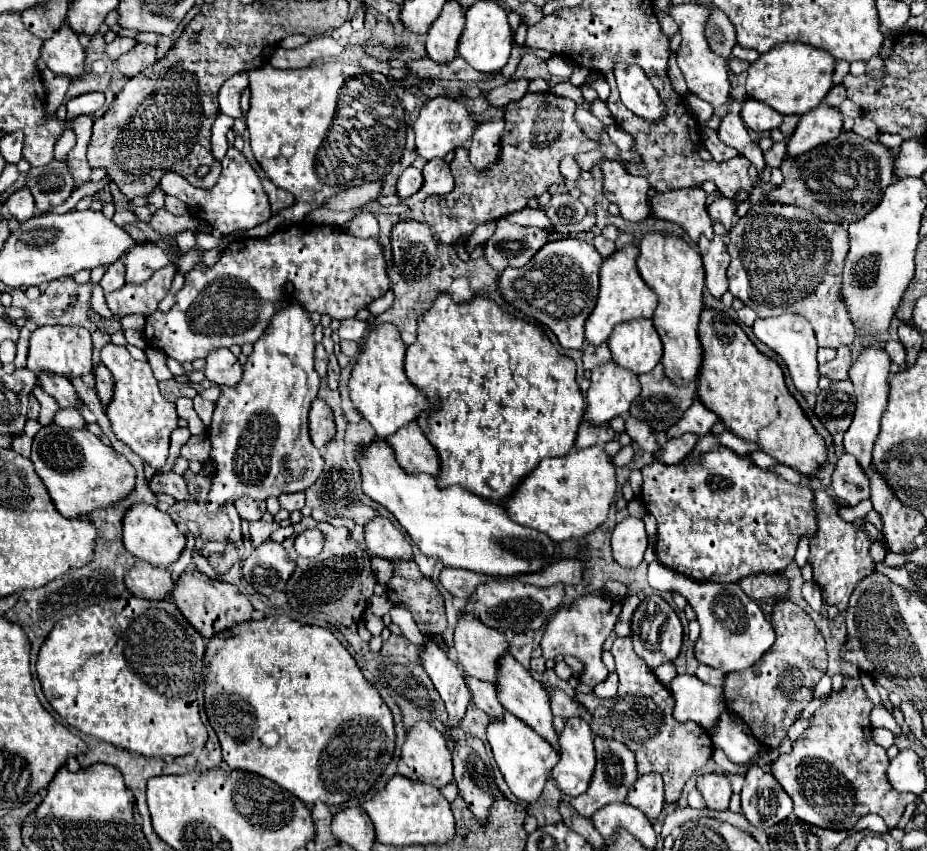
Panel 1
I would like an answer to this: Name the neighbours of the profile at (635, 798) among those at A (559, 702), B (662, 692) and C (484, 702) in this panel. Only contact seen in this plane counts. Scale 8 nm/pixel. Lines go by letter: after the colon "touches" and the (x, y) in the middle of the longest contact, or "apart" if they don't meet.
A: apart
B: touches (662, 781)
C: apart

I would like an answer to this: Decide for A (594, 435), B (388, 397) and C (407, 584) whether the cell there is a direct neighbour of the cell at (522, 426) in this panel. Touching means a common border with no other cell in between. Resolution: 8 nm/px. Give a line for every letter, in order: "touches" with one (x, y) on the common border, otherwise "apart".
A: touches (576, 433)
B: touches (415, 385)
C: apart

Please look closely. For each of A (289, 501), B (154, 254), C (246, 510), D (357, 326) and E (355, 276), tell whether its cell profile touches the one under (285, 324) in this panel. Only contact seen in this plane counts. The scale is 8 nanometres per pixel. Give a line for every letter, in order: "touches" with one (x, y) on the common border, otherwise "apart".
A: touches (291, 492)
B: apart
C: touches (250, 497)
D: apart
E: touches (278, 311)

